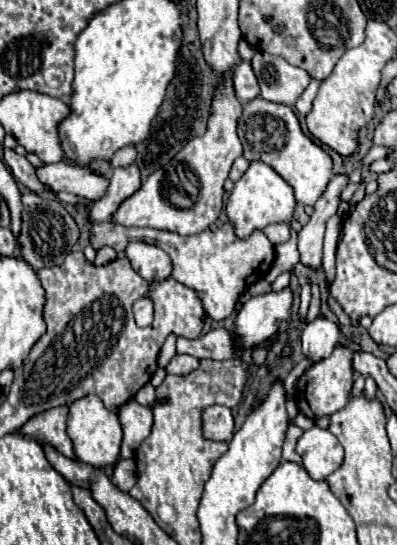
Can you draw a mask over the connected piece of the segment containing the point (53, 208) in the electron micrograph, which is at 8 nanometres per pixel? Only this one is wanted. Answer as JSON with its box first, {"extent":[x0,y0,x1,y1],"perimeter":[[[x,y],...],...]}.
{"extent":[18,192,78,268],"perimeter":[[[34,192],[22,194],[22,232],[18,236],[20,244],[20,256],[32,266],[32,268],[46,268],[54,264],[62,264],[66,254],[72,250],[72,246],[78,240],[78,226],[72,220],[72,216],[66,212],[66,208],[56,202],[54,196],[38,196]]]}

